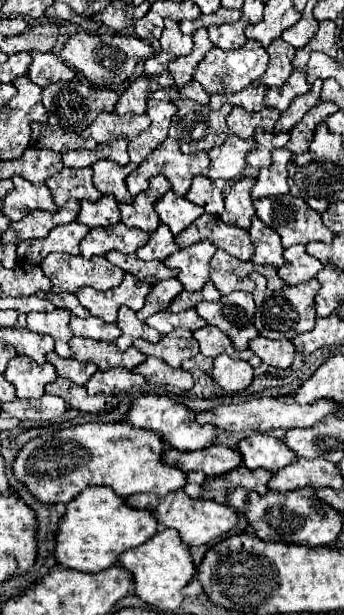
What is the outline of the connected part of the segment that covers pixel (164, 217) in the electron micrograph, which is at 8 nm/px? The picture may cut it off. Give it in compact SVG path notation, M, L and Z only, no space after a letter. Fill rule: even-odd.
M168 191L158 203L156 203L156 213L160 215L160 221L170 227L174 235L182 233L188 225L192 225L204 211L202 207L190 203L186 197Z

